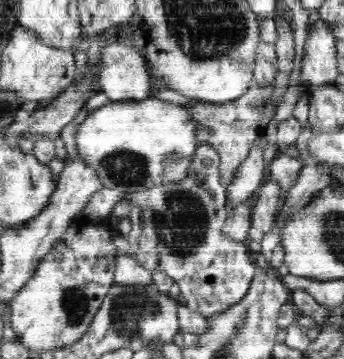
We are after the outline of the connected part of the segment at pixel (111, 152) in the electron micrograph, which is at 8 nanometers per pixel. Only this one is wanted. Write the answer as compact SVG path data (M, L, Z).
M152 96L144 100L110 101L83 117L84 122L78 126L76 132L78 153L80 158L98 173L104 187L110 190L117 188L140 192L142 189L154 188L160 184L178 184L188 176L190 164L199 148L196 142L196 129L199 126L185 106Z

